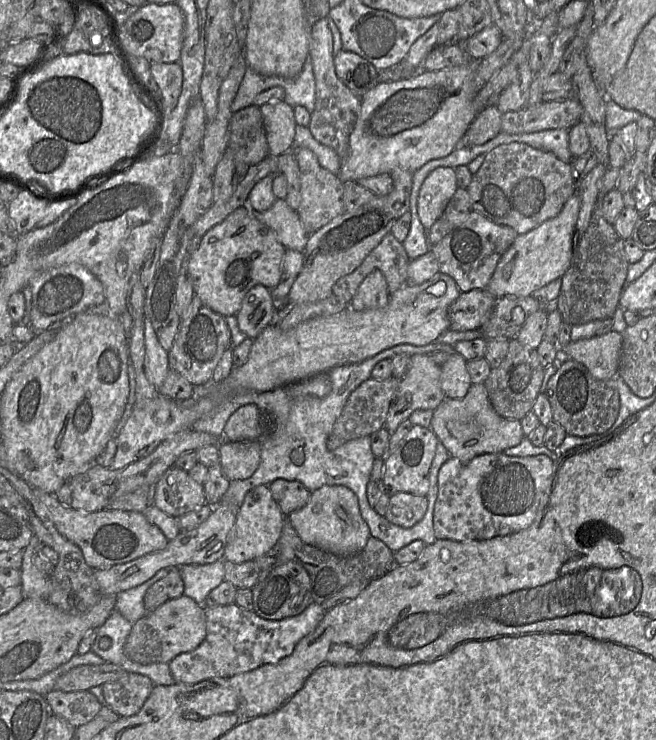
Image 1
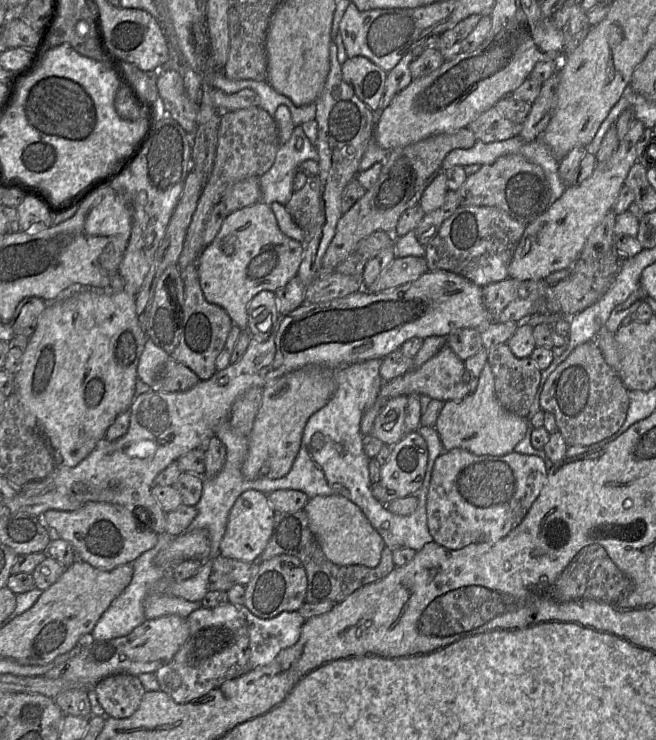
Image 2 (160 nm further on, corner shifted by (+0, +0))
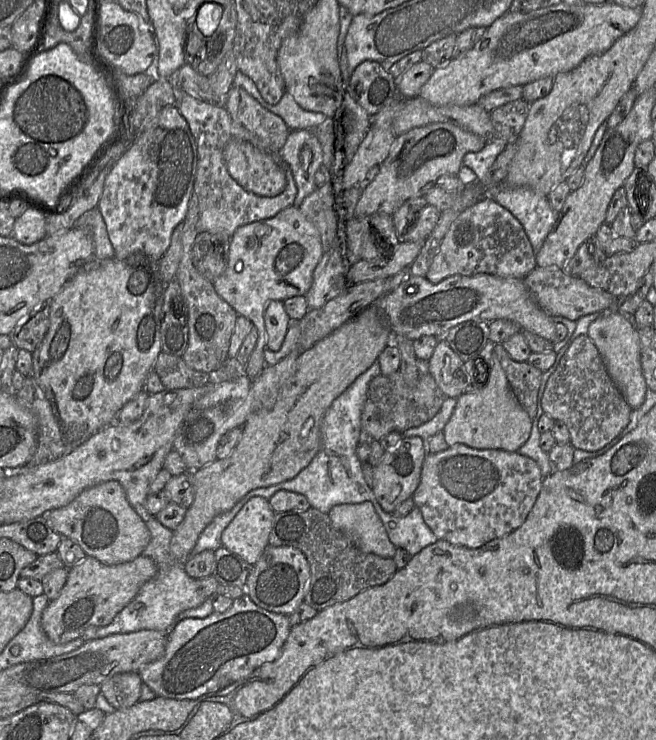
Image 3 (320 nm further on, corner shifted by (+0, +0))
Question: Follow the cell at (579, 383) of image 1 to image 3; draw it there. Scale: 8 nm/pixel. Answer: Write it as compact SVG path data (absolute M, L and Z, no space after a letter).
M587 334L579 335L572 341L549 377L542 396L542 409L552 419L560 420L567 426L570 434L569 443L574 448L586 451L599 450L619 435L628 425L632 411L631 406L607 372L597 347Z

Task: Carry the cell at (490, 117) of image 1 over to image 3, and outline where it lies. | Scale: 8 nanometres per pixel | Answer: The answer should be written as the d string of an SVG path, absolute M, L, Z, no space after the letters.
M437 122L431 125L416 127L397 136L391 146L388 157L380 164L381 169L375 179L367 183L355 208L356 217L369 217L375 213L393 215L408 199L425 196L436 186L437 179L443 175L457 175L463 166L463 158L469 152L483 149L487 141L471 132L449 123Z

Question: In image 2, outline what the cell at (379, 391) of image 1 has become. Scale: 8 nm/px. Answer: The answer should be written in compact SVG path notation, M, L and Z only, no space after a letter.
M445 346L419 368L411 369L399 377L383 382L379 396L380 399L387 401L400 395L417 394L446 402L466 397L469 394L467 386L468 377L464 362L449 347Z

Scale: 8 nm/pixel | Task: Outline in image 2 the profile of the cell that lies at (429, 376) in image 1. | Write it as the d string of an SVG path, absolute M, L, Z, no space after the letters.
M406 395L391 398L375 418L371 433L384 444L393 446L406 434L404 419L407 402Z

